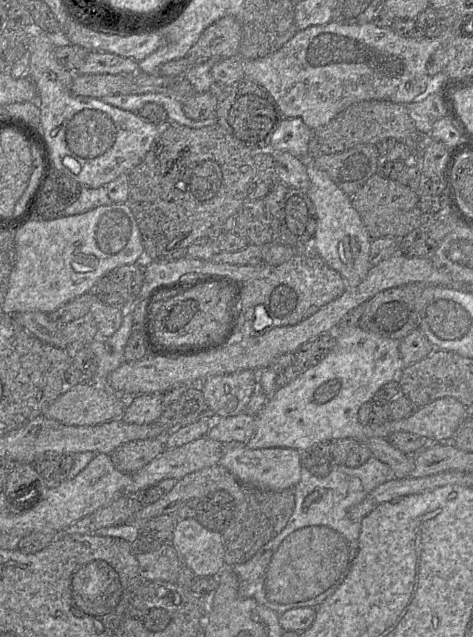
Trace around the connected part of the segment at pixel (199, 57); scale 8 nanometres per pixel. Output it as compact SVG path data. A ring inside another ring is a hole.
M225 16L207 27L185 58L192 66L207 60L240 55L241 27L236 16Z

